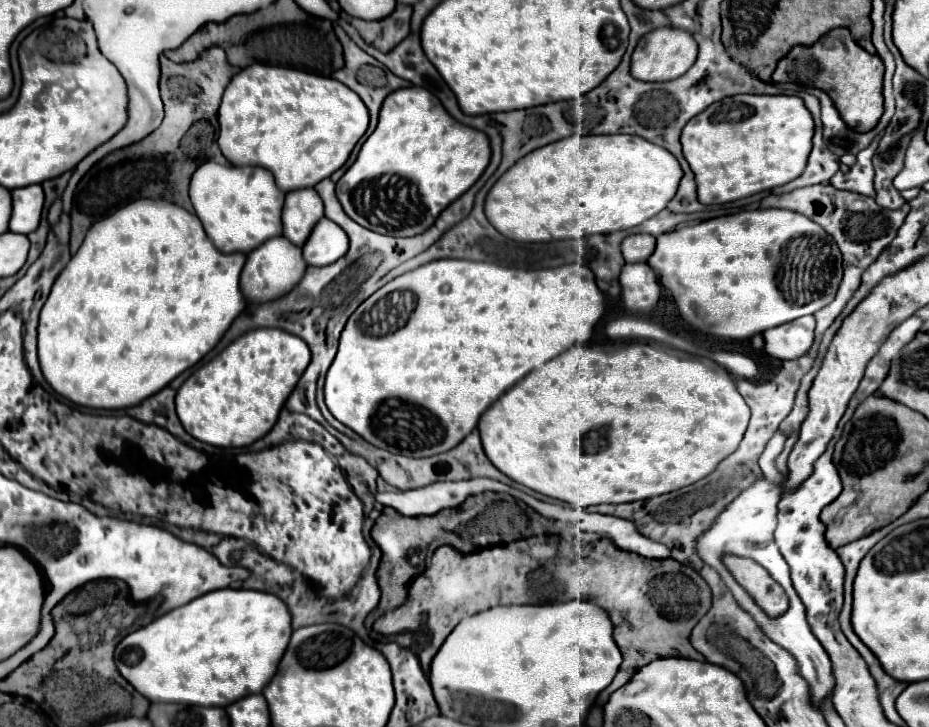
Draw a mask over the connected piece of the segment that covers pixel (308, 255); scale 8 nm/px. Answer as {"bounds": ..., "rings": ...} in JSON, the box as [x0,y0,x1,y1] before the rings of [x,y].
{"bounds":[301,218,347,266],"rings":[[[321,218],[301,250],[309,266],[327,266],[339,260],[347,252],[347,248],[347,234],[329,218]]]}

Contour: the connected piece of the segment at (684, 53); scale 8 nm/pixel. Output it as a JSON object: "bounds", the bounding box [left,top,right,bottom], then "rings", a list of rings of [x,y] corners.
{"bounds":[631,28,697,82],"rings":[[[657,28],[649,34],[645,34],[633,56],[631,56],[631,76],[643,82],[665,82],[665,80],[675,80],[679,76],[683,76],[697,60],[697,42],[693,40],[693,36],[685,30],[679,28]]]}

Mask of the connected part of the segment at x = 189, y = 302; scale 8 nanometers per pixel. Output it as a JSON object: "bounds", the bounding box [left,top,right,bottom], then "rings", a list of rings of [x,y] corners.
{"bounds":[39,198,247,410],"rings":[[[151,198],[135,200],[135,202],[119,208],[115,214],[95,222],[89,228],[89,232],[87,232],[81,248],[77,250],[77,254],[69,260],[69,264],[63,268],[63,272],[55,280],[51,294],[49,294],[49,298],[41,310],[41,318],[39,318],[39,364],[41,364],[45,380],[51,384],[51,388],[57,394],[61,394],[63,398],[67,398],[79,406],[99,408],[99,410],[119,410],[119,408],[137,406],[145,398],[163,390],[181,372],[195,366],[205,354],[209,354],[217,346],[217,342],[223,338],[223,334],[227,332],[231,322],[245,310],[245,306],[247,306],[245,296],[239,288],[239,274],[241,274],[243,264],[245,264],[245,254],[241,254],[241,252],[235,252],[235,254],[219,252],[209,242],[209,238],[207,238],[197,216],[187,212],[181,206],[173,204],[173,202],[167,202],[167,200],[151,200]]]}

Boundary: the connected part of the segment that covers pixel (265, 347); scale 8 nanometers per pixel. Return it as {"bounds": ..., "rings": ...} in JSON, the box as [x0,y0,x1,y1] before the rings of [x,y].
{"bounds":[177,328,309,448],"rings":[[[279,328],[249,330],[197,368],[177,390],[177,416],[197,440],[219,448],[241,448],[263,438],[309,366],[309,346]]]}

